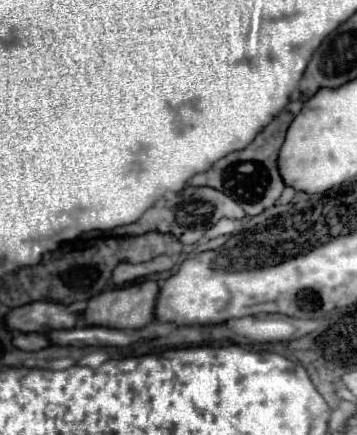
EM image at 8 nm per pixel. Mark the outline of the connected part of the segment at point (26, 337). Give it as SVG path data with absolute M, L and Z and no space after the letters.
M17 334L13 338L13 344L21 350L33 352L33 350L41 350L41 348L51 346L51 338L45 334Z

